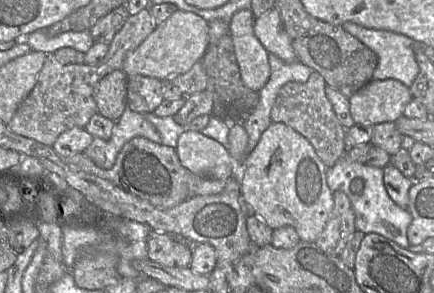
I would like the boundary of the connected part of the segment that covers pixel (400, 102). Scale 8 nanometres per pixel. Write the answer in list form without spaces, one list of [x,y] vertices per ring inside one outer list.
[[[371,80],[349,99],[355,124],[395,122],[413,99],[410,89],[398,80]]]

